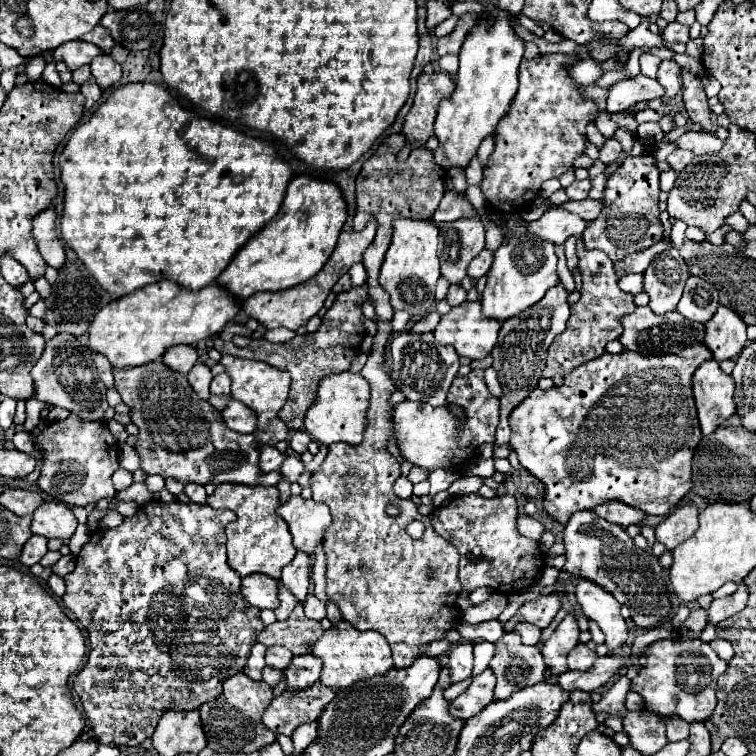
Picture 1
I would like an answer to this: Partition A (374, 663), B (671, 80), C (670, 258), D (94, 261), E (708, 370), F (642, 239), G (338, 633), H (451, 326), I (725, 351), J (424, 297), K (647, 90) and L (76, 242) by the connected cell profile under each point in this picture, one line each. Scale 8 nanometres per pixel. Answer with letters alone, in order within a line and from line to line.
A G
B
C
D L
E
F
H
I
J
K

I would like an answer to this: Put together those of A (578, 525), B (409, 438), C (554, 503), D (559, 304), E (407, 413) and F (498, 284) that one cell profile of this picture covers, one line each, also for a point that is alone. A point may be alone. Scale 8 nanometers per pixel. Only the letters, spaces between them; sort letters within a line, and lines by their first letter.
A
B E
C
D
F

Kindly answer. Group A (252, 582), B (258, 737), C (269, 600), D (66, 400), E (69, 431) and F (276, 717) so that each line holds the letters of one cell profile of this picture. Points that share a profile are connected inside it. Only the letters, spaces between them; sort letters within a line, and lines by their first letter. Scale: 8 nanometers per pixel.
A C
B
D
E
F

